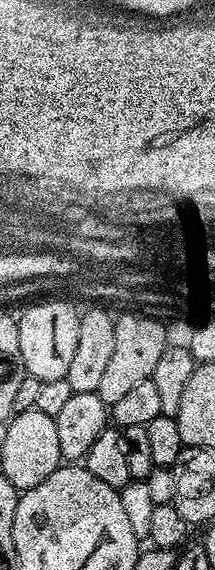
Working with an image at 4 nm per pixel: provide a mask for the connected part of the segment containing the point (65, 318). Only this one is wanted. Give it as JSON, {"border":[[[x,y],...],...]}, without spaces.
{"border":[[[62,299],[38,302],[42,301],[31,302],[31,307],[17,316],[22,363],[26,366],[26,374],[36,377],[41,383],[65,379],[68,364],[76,353],[76,337],[80,333],[79,308]]]}

